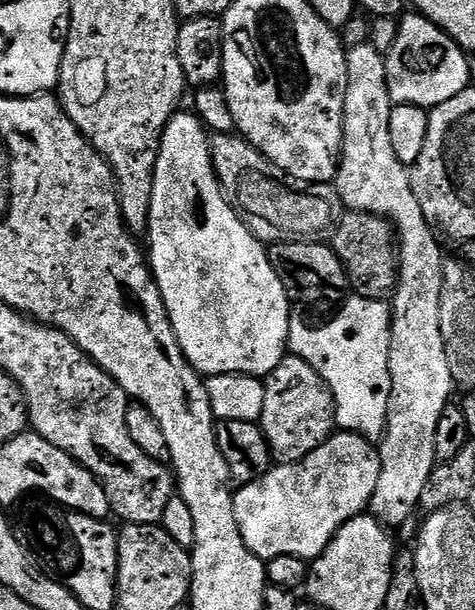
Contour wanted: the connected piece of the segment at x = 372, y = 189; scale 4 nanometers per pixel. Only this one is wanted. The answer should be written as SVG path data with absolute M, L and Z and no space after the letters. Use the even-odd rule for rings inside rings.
M370 42L360 43L347 50L346 68L348 85L344 97L342 157L338 160L338 176L334 178L332 186L337 189L343 208L347 212L374 215L378 219L387 220L392 224L393 234L396 236L398 282L392 294L388 353L388 369L392 377L390 412L386 418L386 434L382 436L378 447L380 481L376 481L376 493L372 493L368 508L369 514L383 527L395 529L394 527L400 526L401 523L408 522L414 510L419 510L424 485L428 485L436 466L436 425L440 425L440 417L451 402L450 394L456 391L456 384L448 365L444 333L440 333L440 293L444 278L441 247L443 244L439 236L434 234L434 230L427 225L424 209L420 209L420 201L416 201L416 193L412 193L408 168L392 153L392 140L388 134L388 117L392 104L388 93L386 56L376 53Z

